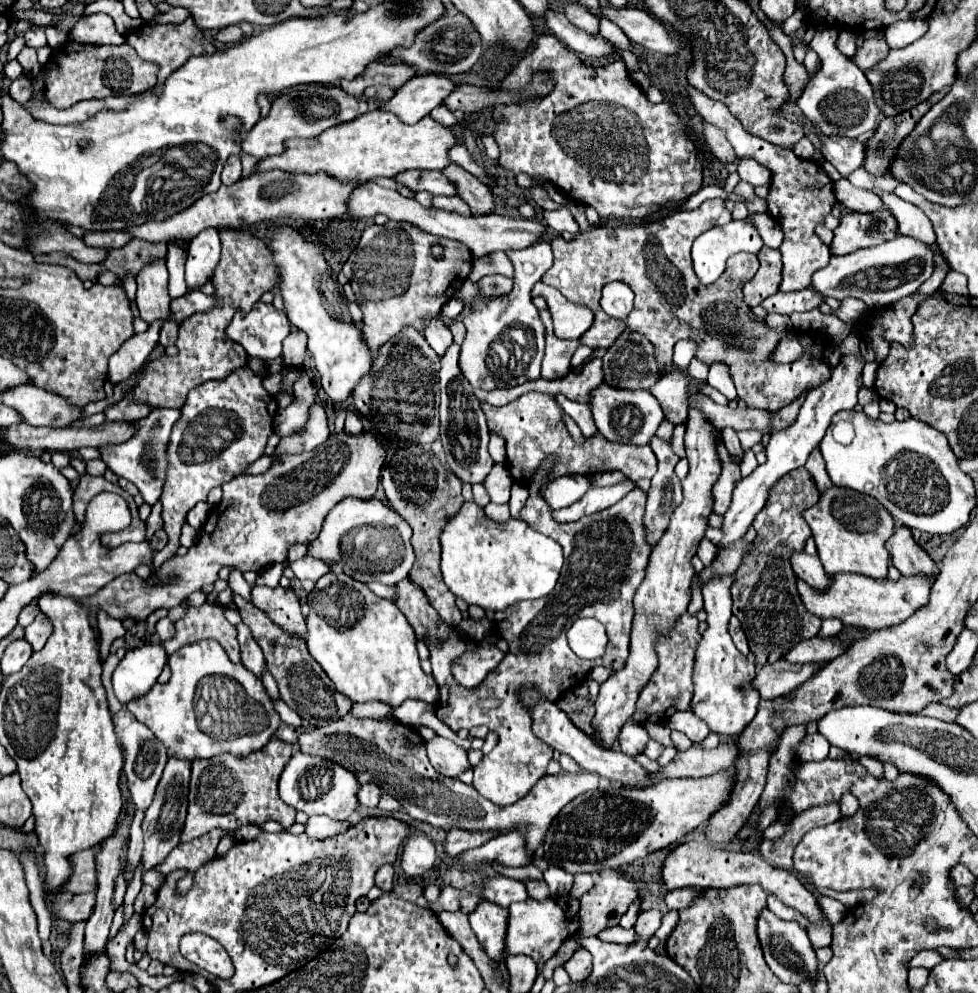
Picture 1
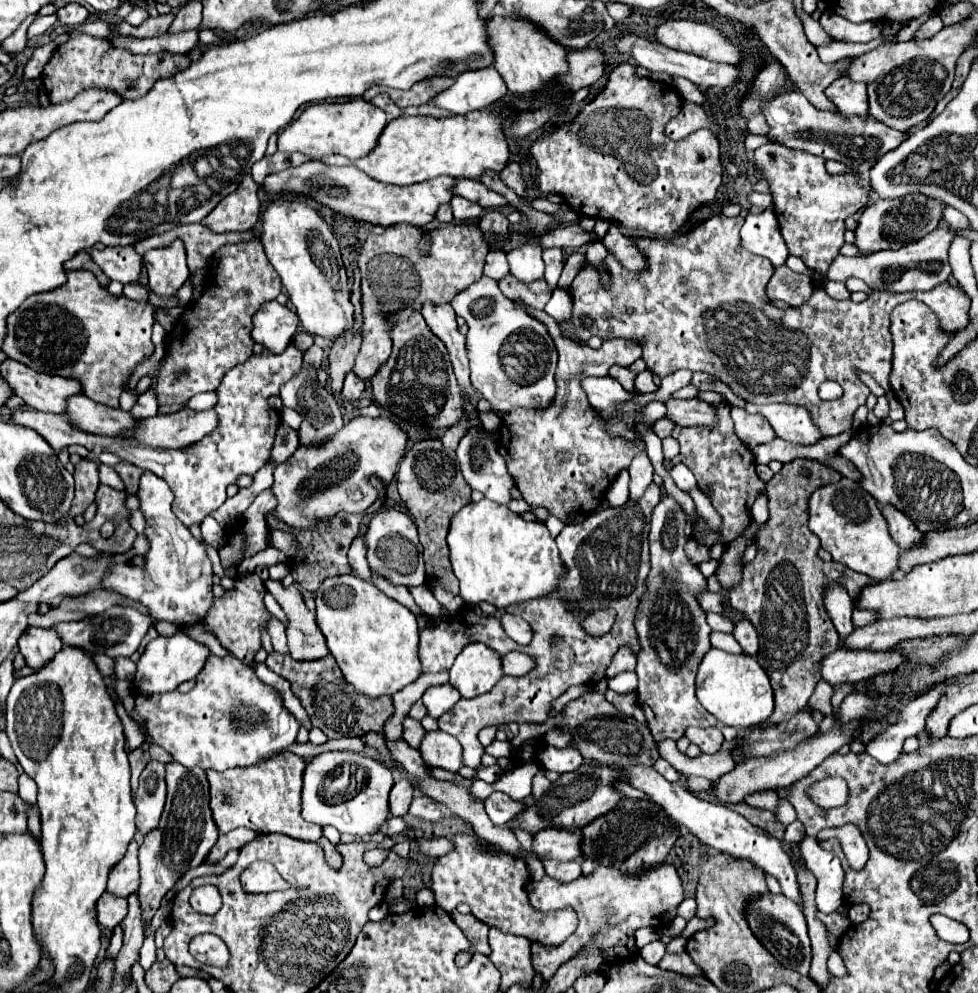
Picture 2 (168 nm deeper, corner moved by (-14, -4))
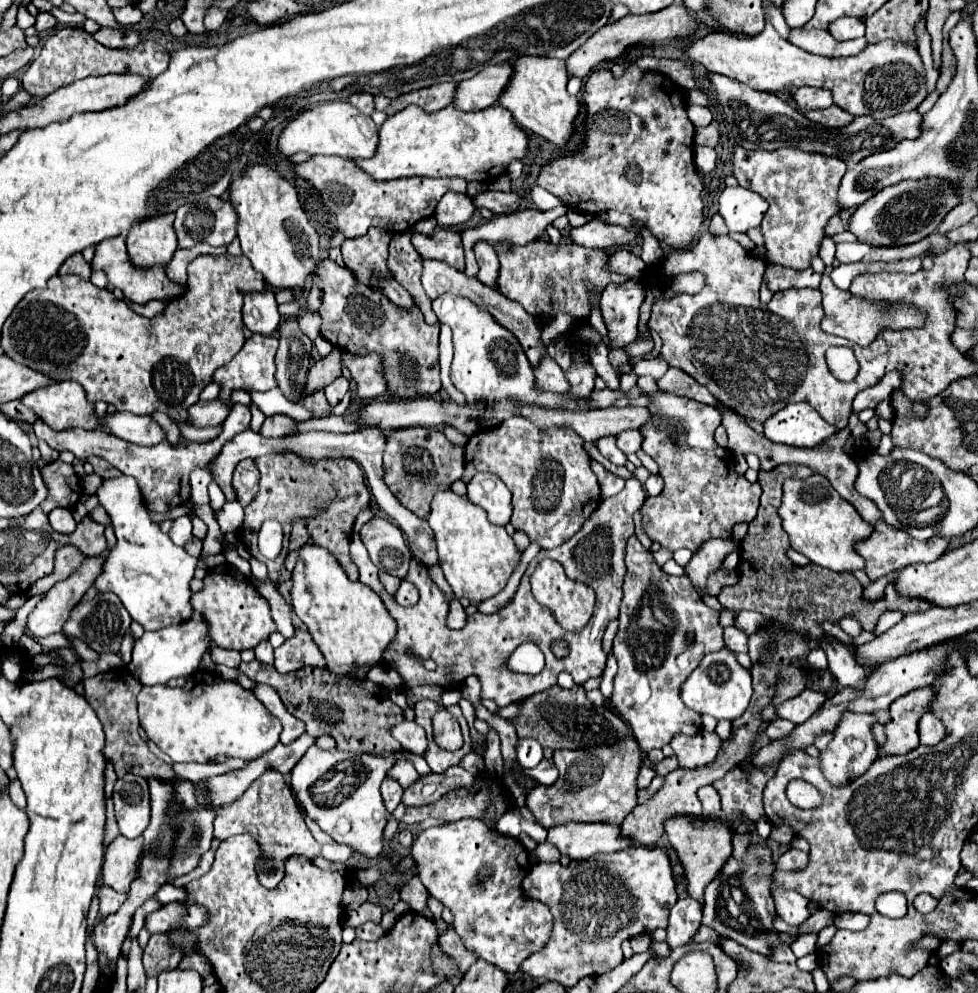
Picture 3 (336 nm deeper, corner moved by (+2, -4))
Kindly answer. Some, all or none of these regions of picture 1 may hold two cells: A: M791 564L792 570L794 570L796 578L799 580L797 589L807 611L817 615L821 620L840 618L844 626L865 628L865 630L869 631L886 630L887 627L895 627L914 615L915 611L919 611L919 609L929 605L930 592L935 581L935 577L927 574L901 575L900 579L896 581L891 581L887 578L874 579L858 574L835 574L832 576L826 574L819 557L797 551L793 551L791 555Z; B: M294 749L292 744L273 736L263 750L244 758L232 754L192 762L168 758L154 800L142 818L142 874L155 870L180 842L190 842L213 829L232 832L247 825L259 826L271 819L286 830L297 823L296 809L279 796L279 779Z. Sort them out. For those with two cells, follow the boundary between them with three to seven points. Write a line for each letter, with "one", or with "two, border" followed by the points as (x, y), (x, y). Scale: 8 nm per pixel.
A: two, border (833, 576), (829, 586), (822, 591), (813, 590), (803, 580), (799, 580)
B: two, border (191, 762), (186, 798), (188, 804), (180, 834), (181, 841)

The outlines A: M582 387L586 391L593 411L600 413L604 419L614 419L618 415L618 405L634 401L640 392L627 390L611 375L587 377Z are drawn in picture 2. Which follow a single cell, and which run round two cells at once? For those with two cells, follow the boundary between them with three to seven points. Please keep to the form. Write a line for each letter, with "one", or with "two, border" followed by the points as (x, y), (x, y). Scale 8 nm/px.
A: one

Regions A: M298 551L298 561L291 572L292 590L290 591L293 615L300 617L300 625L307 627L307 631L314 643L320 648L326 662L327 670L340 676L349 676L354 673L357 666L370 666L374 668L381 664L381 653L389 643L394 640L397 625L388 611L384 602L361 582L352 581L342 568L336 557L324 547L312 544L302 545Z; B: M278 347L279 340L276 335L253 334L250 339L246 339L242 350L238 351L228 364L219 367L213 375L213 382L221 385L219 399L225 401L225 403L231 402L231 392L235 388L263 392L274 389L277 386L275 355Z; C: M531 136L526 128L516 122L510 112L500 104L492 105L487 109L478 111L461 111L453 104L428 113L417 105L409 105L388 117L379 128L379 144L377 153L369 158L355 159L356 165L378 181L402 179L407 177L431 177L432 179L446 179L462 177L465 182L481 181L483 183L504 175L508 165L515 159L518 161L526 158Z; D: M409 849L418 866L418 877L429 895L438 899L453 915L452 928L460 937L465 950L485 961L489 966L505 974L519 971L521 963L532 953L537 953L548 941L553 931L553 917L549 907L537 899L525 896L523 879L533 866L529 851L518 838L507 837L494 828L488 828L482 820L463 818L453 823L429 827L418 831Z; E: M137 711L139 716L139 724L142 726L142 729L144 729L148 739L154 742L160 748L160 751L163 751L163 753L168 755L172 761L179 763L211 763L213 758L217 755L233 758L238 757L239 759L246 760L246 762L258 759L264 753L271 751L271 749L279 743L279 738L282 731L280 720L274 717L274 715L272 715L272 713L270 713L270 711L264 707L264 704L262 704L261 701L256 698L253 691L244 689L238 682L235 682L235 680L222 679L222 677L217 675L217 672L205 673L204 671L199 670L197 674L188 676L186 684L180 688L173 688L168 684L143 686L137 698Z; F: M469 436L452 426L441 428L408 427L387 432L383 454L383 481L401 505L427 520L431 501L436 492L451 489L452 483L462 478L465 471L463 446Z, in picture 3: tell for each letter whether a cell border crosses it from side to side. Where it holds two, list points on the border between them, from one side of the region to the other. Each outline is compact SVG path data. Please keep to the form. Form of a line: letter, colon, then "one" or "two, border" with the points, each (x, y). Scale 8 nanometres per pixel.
A: one
B: one
C: one
D: one
E: one
F: two, border (441, 428), (440, 430), (452, 442), (462, 446)

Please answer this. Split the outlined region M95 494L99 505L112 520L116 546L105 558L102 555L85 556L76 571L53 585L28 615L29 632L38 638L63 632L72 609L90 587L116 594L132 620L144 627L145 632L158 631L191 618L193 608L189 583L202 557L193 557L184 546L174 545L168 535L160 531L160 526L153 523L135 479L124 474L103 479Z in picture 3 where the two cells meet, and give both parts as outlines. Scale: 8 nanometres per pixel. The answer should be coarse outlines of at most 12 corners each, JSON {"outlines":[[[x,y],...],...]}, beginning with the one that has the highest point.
{"outlines":[[[135,479],[95,494],[117,540],[93,587],[145,632],[191,618],[202,557],[153,523]],[[102,555],[44,594],[27,617],[32,635],[63,632],[72,609],[102,572]]]}

